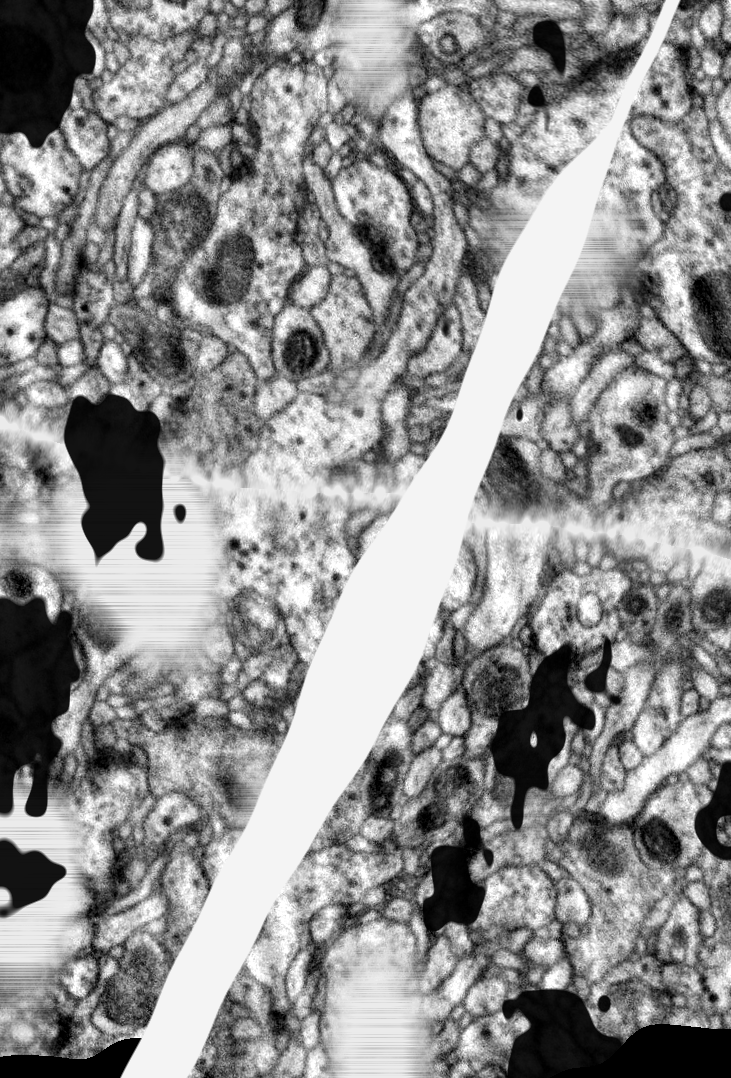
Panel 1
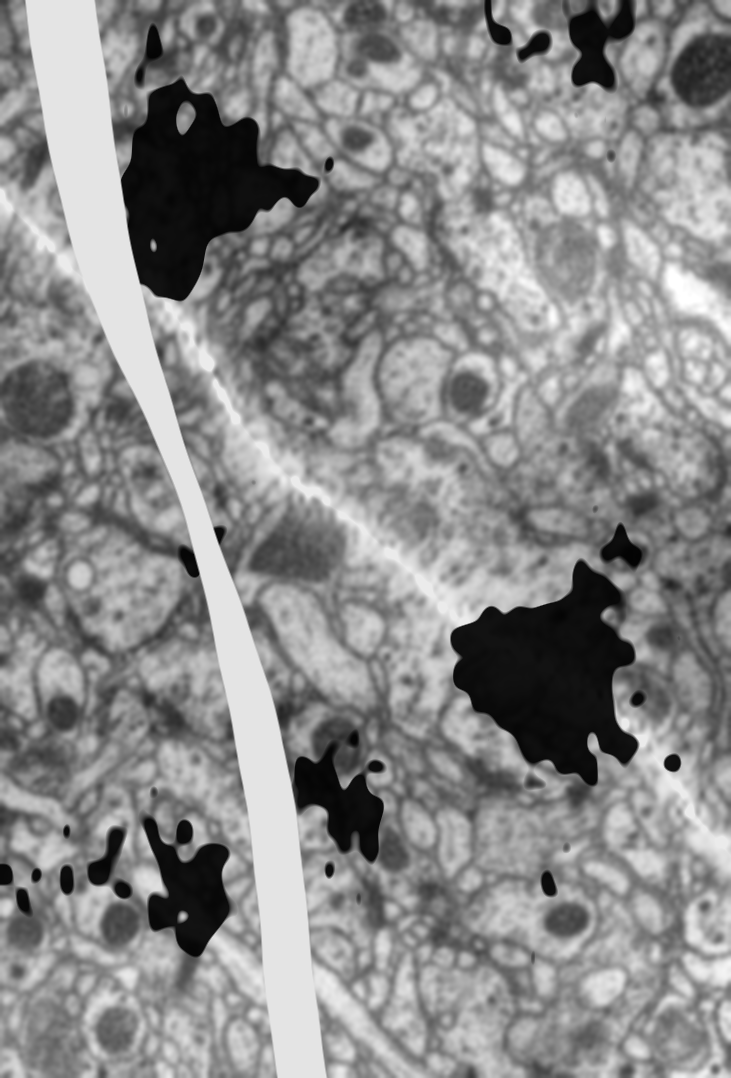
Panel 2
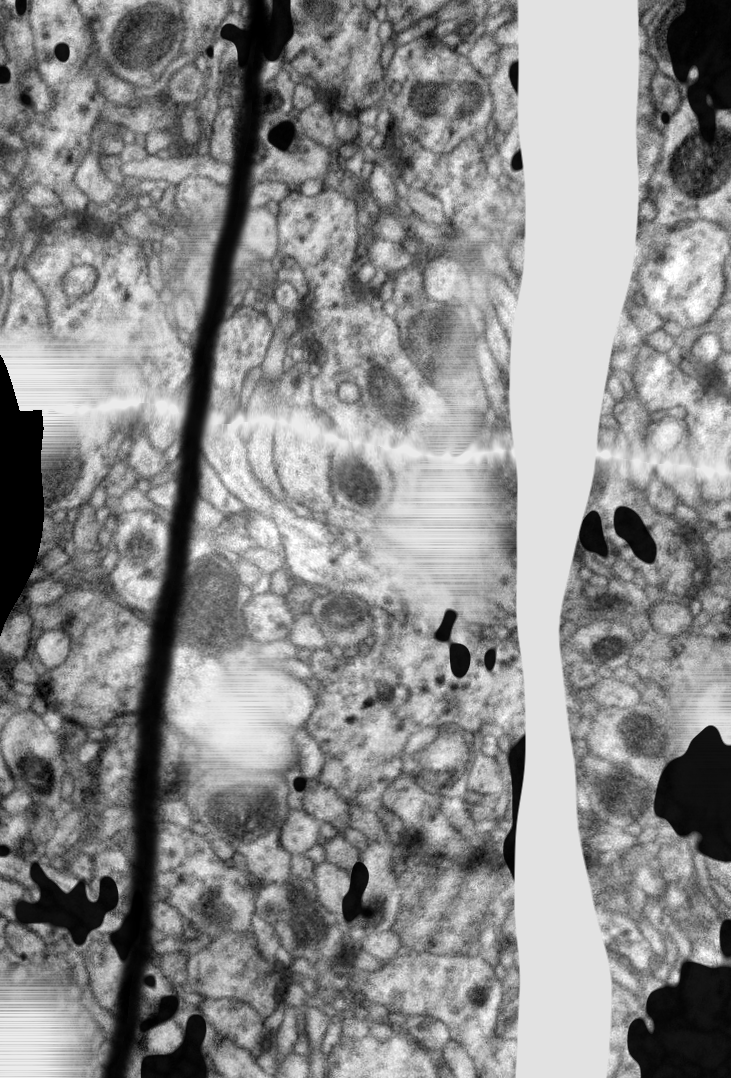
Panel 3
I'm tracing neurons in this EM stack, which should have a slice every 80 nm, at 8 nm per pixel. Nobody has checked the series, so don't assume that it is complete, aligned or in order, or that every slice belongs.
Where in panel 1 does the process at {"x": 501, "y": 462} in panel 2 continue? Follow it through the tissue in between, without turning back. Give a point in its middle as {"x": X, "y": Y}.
{"x": 270, "y": 396}

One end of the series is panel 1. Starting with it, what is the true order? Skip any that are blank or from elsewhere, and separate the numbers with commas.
1, 3, 2

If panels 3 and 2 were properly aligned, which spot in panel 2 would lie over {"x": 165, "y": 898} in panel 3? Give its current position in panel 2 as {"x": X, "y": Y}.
{"x": 225, "y": 838}

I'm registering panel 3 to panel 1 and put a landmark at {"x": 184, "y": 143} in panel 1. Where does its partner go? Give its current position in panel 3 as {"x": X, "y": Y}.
{"x": 431, "y": 258}

